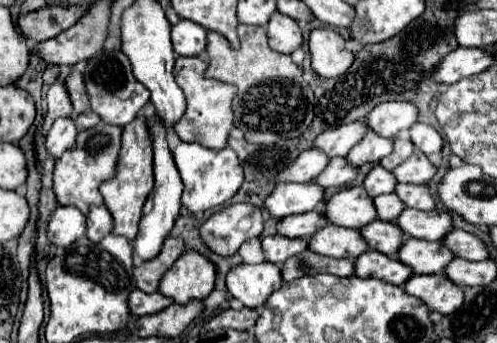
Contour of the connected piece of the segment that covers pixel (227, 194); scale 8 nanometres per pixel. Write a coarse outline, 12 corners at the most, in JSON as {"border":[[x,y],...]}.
{"border":[[230,147],[174,149],[192,213],[228,203],[244,183]]}

